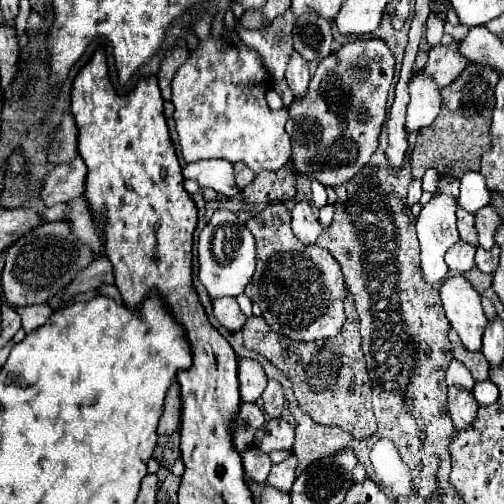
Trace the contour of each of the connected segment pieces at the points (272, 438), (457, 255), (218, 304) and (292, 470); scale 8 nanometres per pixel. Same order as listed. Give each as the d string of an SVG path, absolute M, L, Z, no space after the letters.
M270 419L264 423L264 431L258 429L256 437L254 437L254 447L262 449L264 445L264 453L270 451L292 451L294 445L294 427L284 421L284 419Z
M458 241L448 249L446 265L454 271L460 271L460 273L470 271L474 267L474 253L476 253L476 249L470 243Z
M232 297L216 299L216 301L212 303L212 307L214 307L214 317L216 317L228 331L232 331L232 333L240 331L242 325L246 323L244 313L240 311L236 299L232 299Z
M290 455L286 461L272 465L272 471L268 475L268 485L272 485L274 489L280 489L282 493L288 493L292 489L292 483L296 481L296 457Z

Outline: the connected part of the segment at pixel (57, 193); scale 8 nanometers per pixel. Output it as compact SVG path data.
M76 157L68 165L56 165L44 181L42 201L46 207L56 203L68 203L74 197L84 193L84 179L86 179L86 165L82 157Z

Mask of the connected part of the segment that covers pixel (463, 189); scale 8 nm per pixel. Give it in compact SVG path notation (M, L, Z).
M476 171L466 173L460 179L458 205L474 215L474 213L478 213L478 209L486 207L488 203L490 203L490 191L486 189L486 179Z

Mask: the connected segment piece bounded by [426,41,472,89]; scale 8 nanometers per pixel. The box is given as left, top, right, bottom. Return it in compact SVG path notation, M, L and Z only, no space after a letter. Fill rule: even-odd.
M452 41L450 45L434 45L430 49L426 73L436 79L440 89L444 85L452 83L462 73L462 67L468 67L472 63L462 57L458 45L460 45L460 41Z

